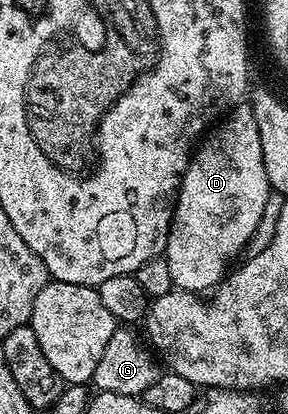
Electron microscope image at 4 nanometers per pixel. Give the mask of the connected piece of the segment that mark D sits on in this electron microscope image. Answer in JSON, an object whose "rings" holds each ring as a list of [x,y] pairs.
{"rings":[[[227,115],[221,123],[226,127],[226,148],[205,148],[202,143],[195,147],[174,202],[174,217],[170,223],[164,259],[168,262],[175,289],[184,292],[206,294],[226,279],[230,260],[237,261],[245,253],[246,243],[252,238],[256,226],[260,226],[264,206],[272,191],[264,170],[264,152],[260,150],[260,130],[256,130],[256,118],[234,120]]]}

